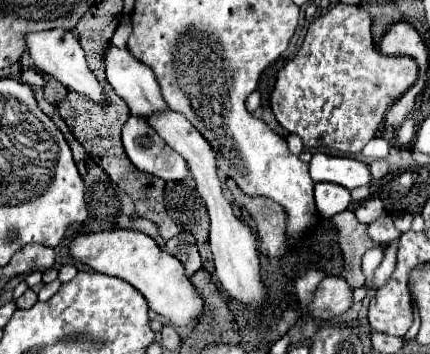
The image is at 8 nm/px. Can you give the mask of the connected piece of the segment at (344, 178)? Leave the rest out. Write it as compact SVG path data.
M315 153L309 163L309 173L315 183L337 183L345 189L355 189L371 181L369 167L351 157L333 157Z

